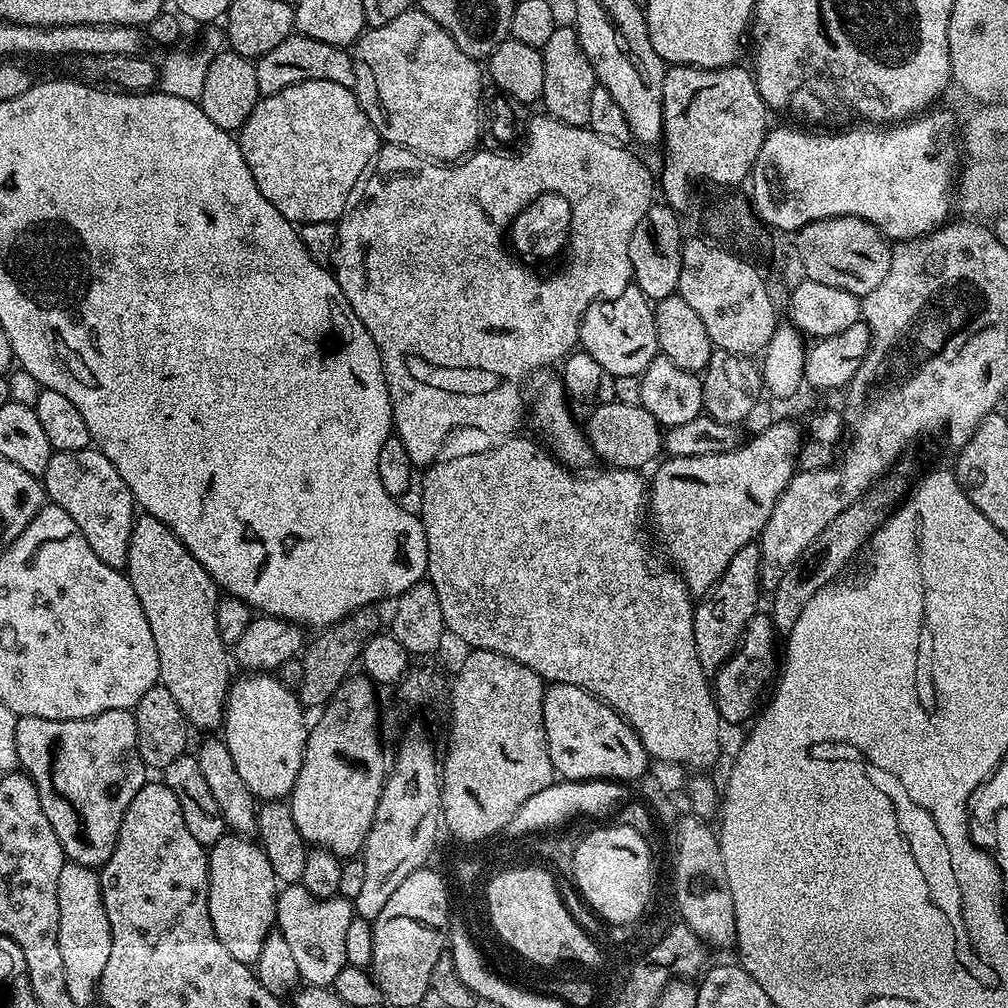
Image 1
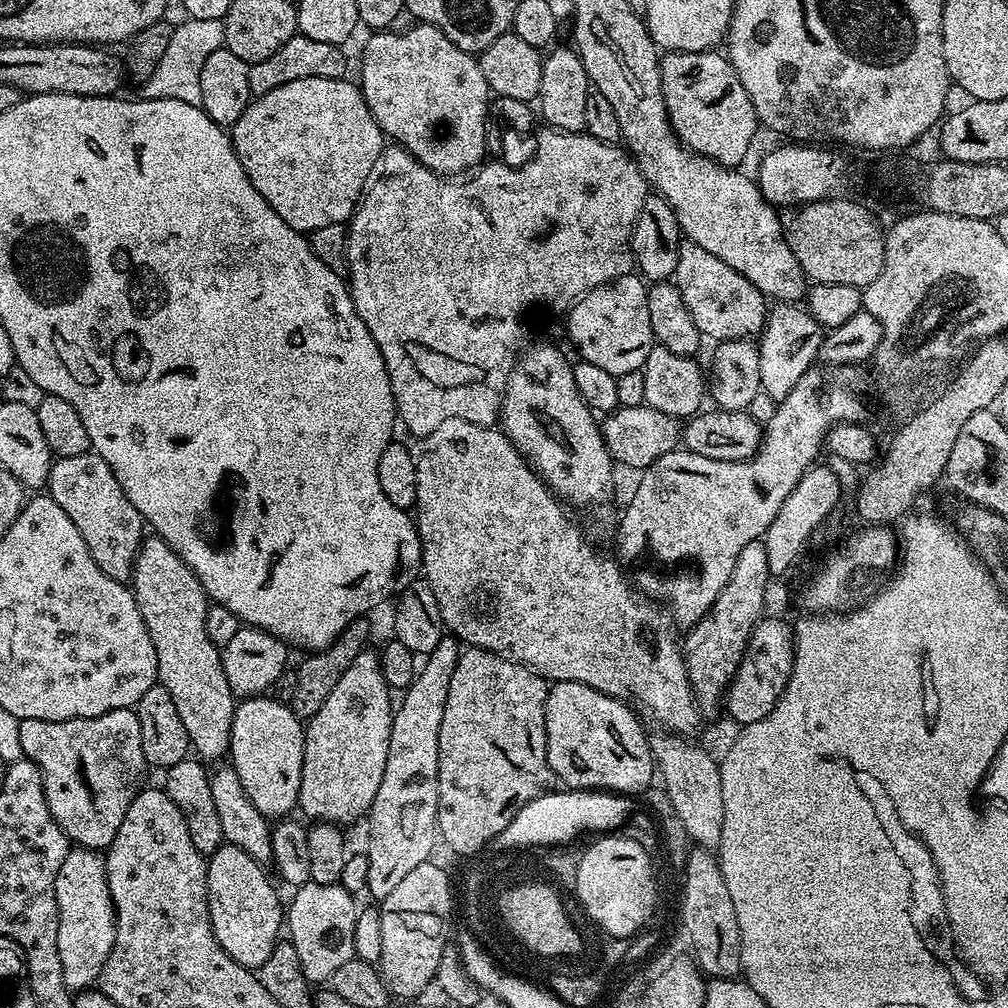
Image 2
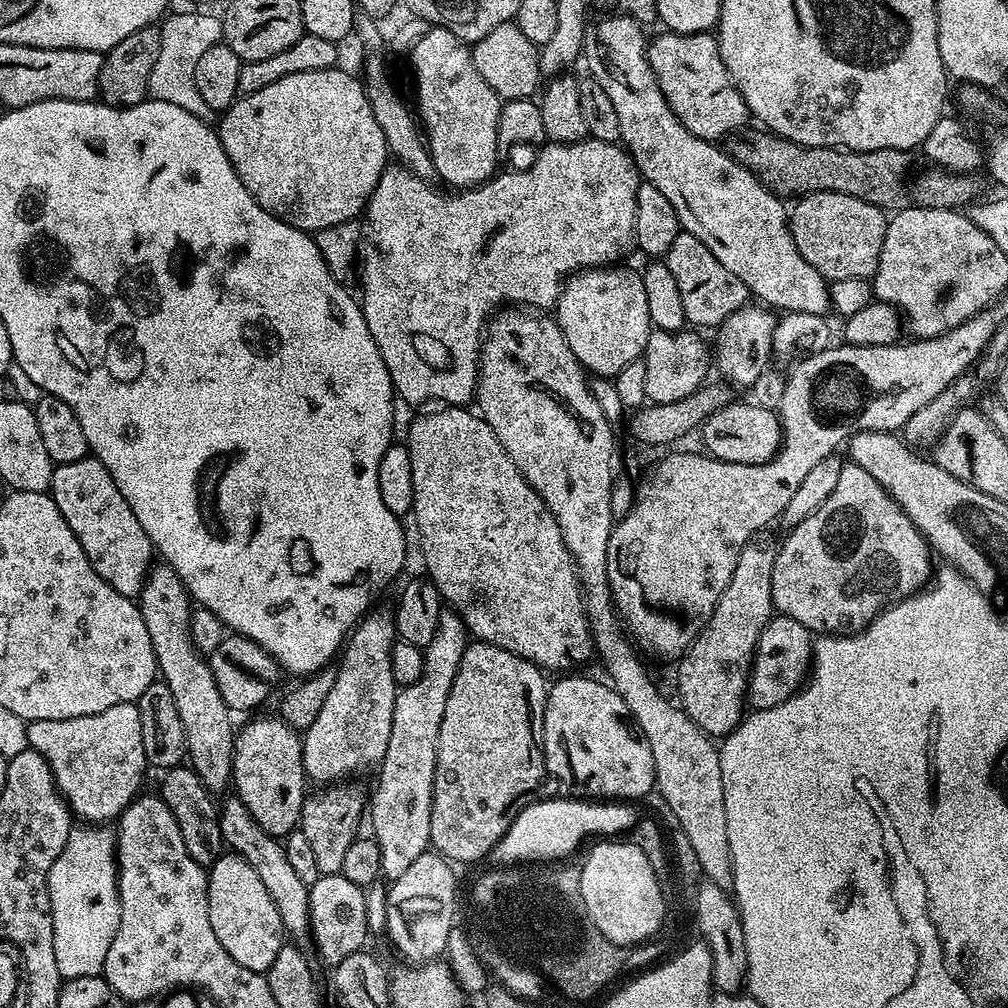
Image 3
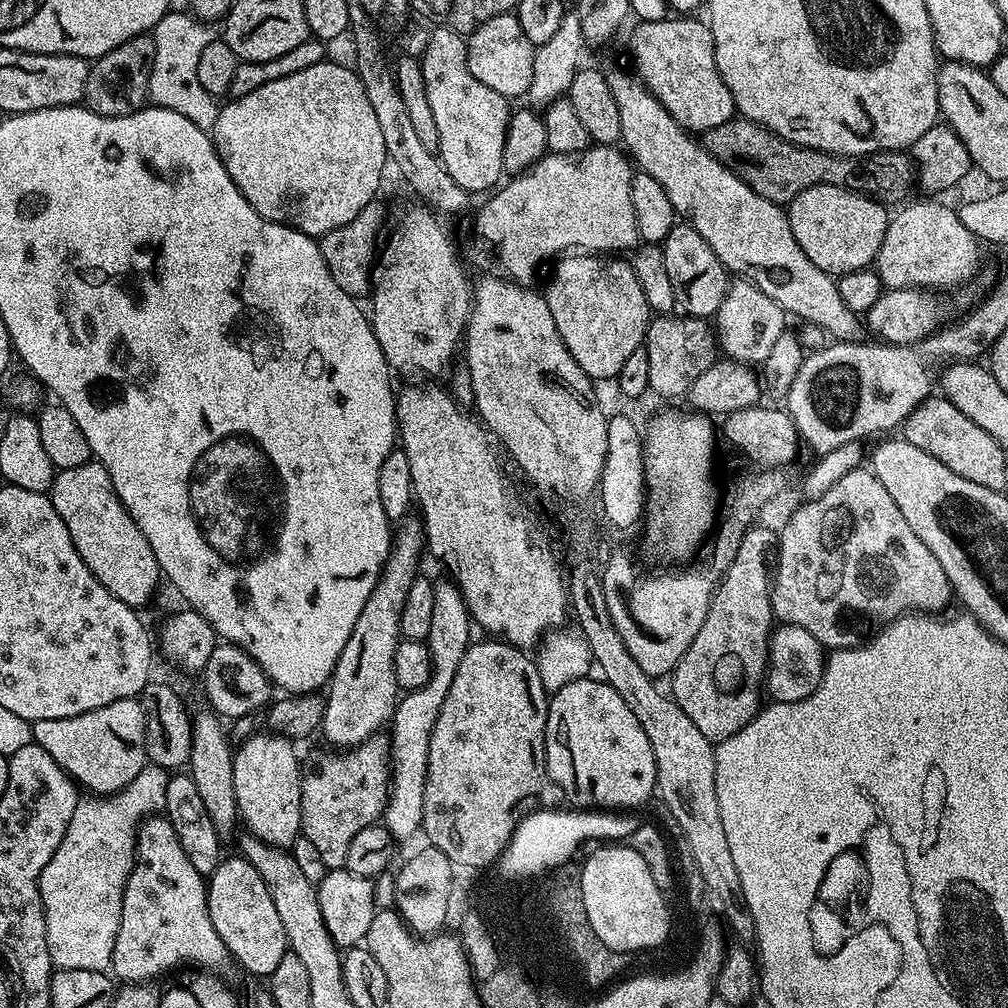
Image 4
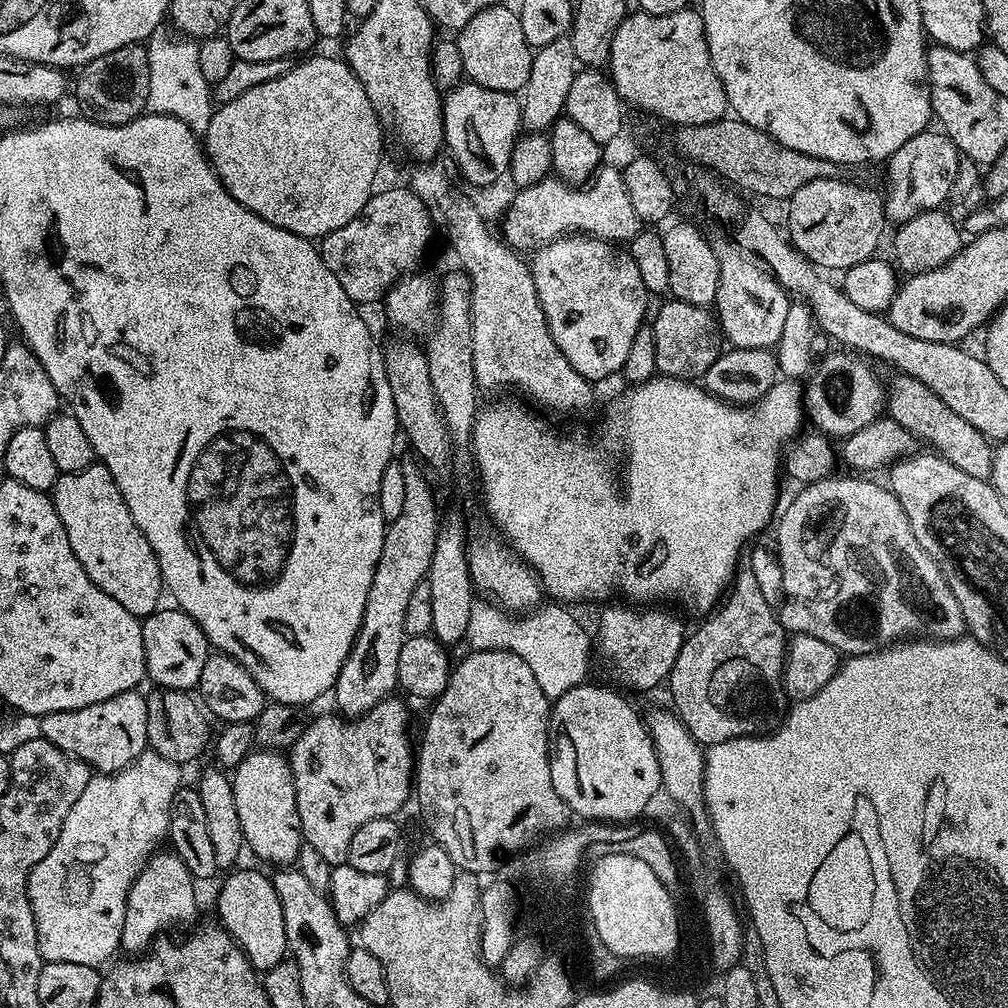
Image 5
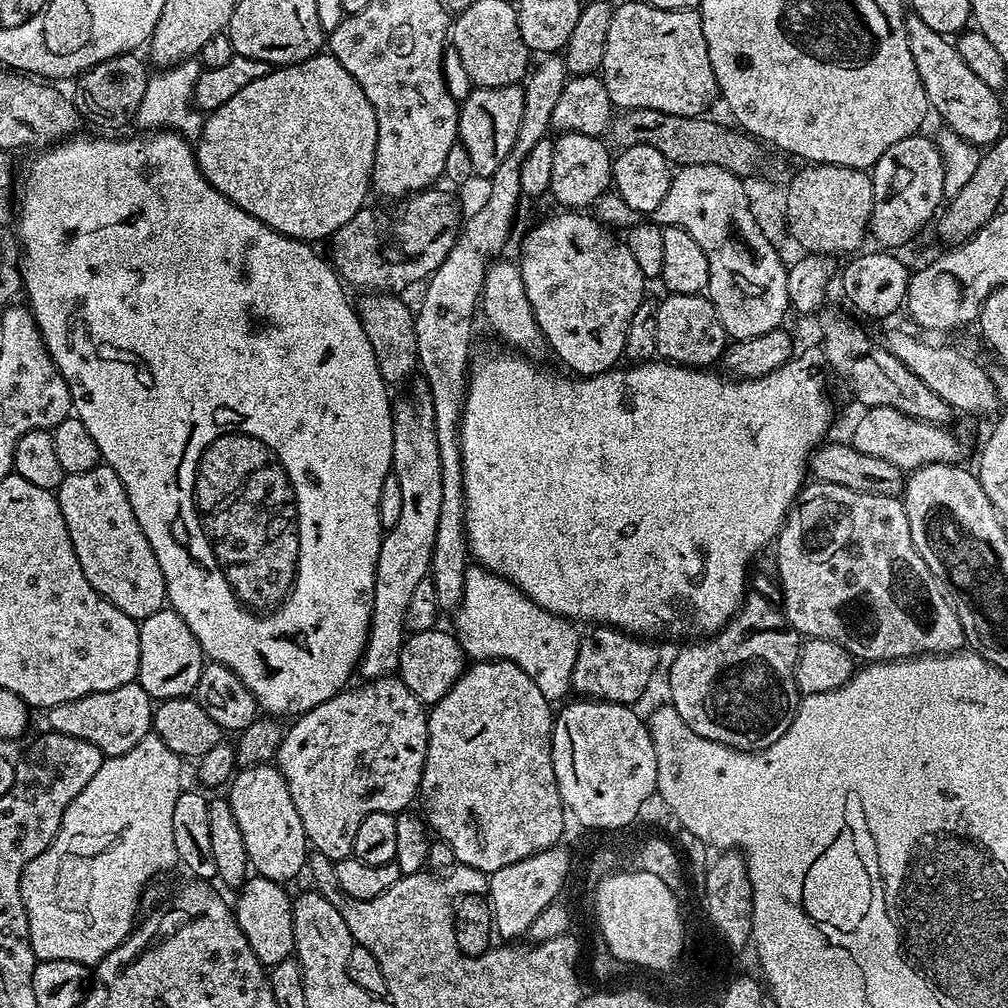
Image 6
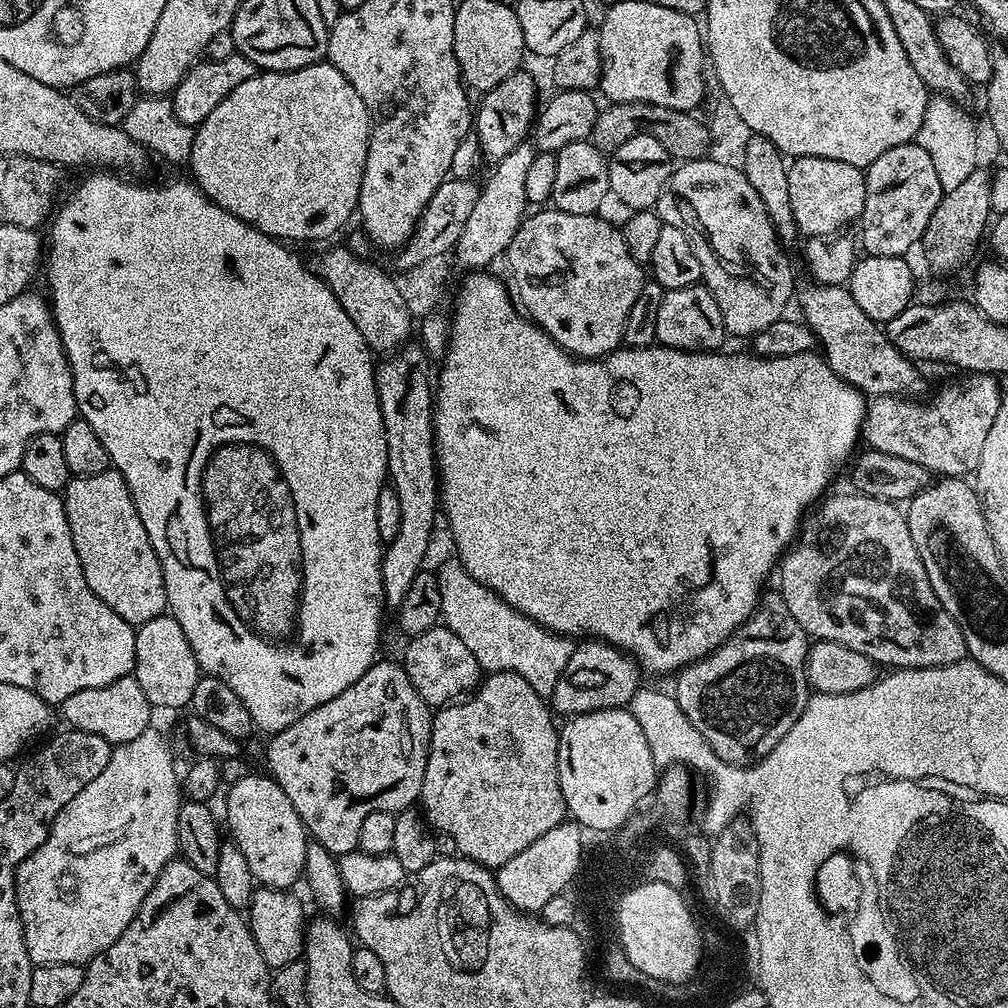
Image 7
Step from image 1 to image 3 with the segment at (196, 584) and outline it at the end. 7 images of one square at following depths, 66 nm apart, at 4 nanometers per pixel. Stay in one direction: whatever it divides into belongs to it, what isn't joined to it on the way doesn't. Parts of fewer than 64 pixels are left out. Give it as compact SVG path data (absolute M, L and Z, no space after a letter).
M160 562L149 571L138 603L142 622L146 622L146 630L154 646L162 683L168 687L170 694L174 694L174 706L178 706L178 718L182 718L182 730L186 730L187 763L196 771L198 778L202 778L202 786L206 786L208 792L227 793L232 784L232 759L237 734L237 729L232 728L234 713L222 700L222 694L218 694L218 682L214 682L208 661L192 641L190 622L194 604L188 590L176 571Z

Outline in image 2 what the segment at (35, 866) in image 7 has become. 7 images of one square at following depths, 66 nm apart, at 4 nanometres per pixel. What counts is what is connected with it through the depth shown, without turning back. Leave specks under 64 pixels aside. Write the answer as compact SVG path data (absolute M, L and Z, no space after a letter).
M79 846L68 851L66 862L58 870L56 905L62 978L68 991L75 994L91 989L99 981L116 937L116 908L106 882L104 856L99 851Z

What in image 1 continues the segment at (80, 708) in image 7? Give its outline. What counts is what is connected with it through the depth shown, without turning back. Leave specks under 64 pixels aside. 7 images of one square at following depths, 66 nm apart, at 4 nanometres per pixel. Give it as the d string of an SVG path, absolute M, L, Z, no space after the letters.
M110 710L85 720L51 720L50 718L34 718L33 716L19 717L18 758L20 759L20 768L28 773L28 777L34 782L34 786L38 790L38 798L42 798L42 810L46 814L50 826L54 826L54 834L58 834L58 842L62 846L65 857L71 863L81 864L87 868L99 869L103 866L110 858L110 854L114 854L114 846L120 833L122 818L126 814L130 802L134 802L134 794L138 794L138 790L142 790L142 786L146 782L146 776L144 776L146 765L142 762L138 742L136 741L135 715L128 710Z

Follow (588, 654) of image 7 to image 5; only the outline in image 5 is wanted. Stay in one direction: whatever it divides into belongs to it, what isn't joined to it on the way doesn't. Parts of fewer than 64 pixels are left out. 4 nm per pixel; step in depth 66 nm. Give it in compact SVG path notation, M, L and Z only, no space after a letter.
M616 603L601 607L604 609L600 612L600 629L594 632L595 651L600 651L601 658L616 667L616 676L622 683L640 692L648 692L659 684L661 687L672 673L678 650L682 650L686 627L674 613L663 612L663 607Z

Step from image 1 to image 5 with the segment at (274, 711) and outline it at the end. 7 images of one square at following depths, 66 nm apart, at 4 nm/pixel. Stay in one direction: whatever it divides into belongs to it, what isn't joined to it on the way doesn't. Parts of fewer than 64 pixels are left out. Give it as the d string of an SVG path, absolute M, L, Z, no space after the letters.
M253 750L231 773L231 778L247 851L268 864L276 864L272 866L295 865L304 836L300 833L294 778L287 759L279 752Z

